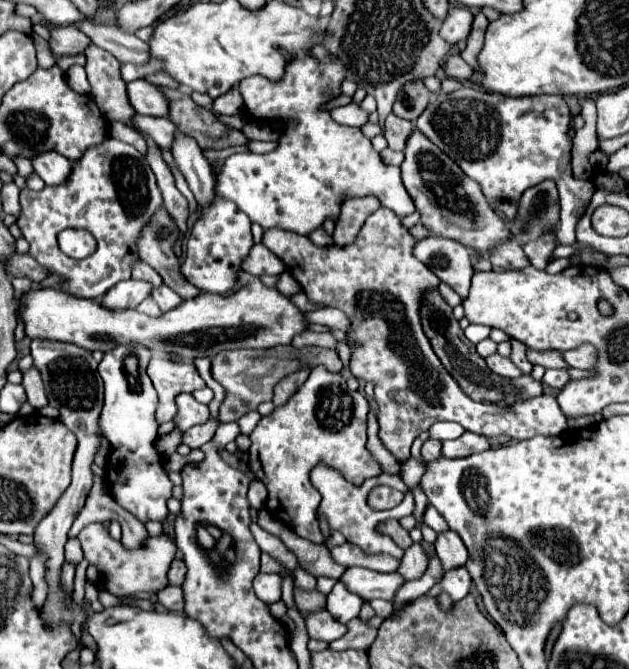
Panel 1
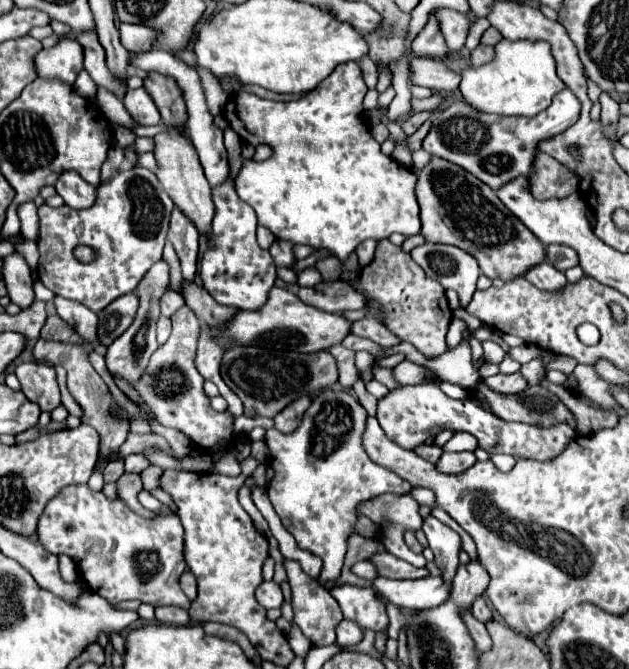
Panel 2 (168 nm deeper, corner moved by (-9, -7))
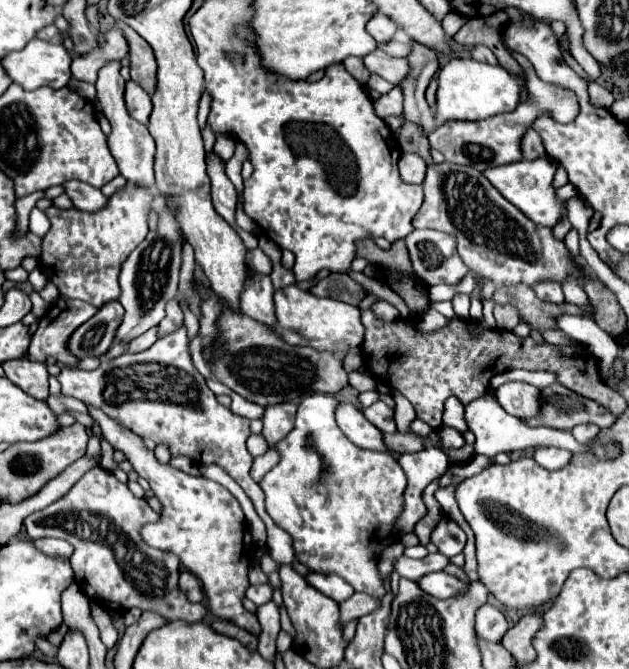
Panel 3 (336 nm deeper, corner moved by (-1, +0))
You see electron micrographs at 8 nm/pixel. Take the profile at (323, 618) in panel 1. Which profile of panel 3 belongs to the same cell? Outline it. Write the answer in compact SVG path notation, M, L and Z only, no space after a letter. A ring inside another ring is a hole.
M353 593L349 599L339 603L341 609L341 621L347 623L351 619L359 619L379 607L379 601L367 593Z

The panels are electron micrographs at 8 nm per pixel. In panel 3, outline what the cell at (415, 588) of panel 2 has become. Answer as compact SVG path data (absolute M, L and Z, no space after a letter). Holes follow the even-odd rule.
M429 573L423 579L419 579L419 587L437 597L437 599L449 599L449 597L457 597L459 593L467 591L467 583L463 583L461 579L449 575L449 573Z

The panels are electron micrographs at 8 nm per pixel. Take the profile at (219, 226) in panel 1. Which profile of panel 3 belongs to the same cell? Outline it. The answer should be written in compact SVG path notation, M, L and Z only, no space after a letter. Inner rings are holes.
M247 273L245 289L241 293L241 311L249 315L251 319L265 323L265 325L275 325L275 313L273 313L273 285L269 277L257 275L257 273Z

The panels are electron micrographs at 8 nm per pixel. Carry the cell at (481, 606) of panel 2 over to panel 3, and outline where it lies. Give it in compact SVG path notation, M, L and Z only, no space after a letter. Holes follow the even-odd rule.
M483 605L479 611L477 611L477 635L485 641L491 641L491 643L501 643L501 637L507 633L509 629L509 623L505 619L505 615L495 609L493 605Z

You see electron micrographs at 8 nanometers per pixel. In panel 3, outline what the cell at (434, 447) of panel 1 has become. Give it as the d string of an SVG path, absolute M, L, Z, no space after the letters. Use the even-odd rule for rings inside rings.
M383 433L385 437L385 447L389 451L395 451L395 453L417 453L421 451L425 445L423 445L423 439L417 437L417 435L409 435L409 433Z

